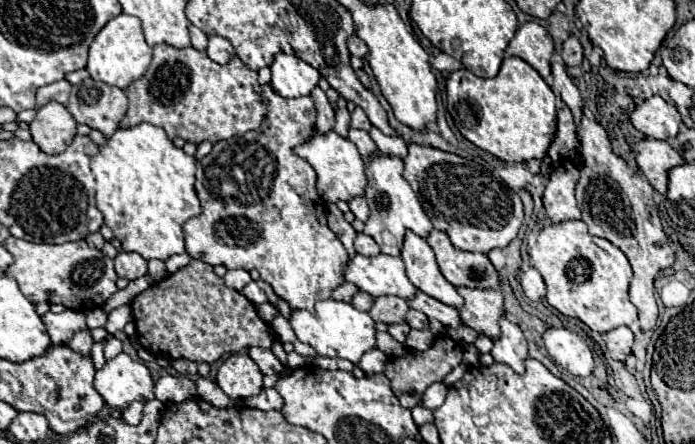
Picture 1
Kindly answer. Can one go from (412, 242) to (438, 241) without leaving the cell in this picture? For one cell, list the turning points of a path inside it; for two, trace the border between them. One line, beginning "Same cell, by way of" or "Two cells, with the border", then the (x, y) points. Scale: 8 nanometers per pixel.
Two cells, with the border (426, 239), (429, 247), (431, 247), (435, 254), (443, 277), (457, 288)

